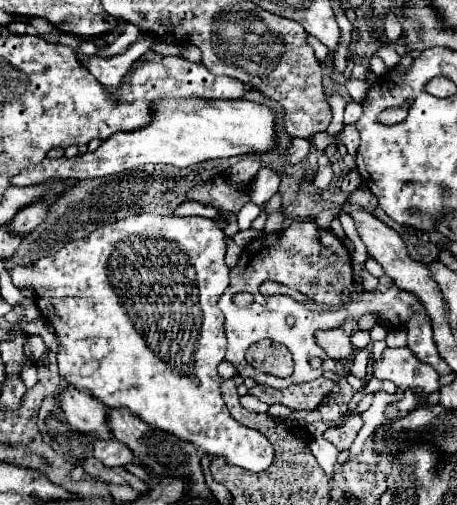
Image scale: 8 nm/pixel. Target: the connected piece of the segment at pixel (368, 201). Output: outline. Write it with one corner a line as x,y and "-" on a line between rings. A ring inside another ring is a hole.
363,185
363,187
359,187
357,191
353,191
353,193
349,195
347,203
349,203
349,205
363,207
363,209
373,209
373,211
379,207
379,203
375,201
375,195
373,195
365,185

